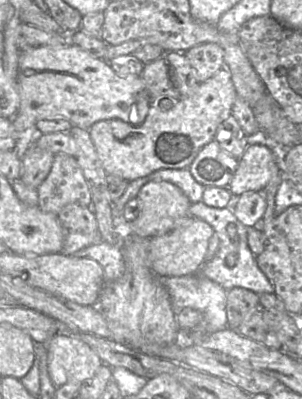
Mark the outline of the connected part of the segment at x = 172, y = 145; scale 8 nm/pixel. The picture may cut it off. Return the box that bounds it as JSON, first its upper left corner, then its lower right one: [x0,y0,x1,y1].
[88,66,237,182]

